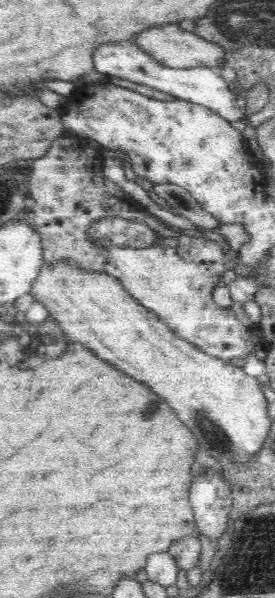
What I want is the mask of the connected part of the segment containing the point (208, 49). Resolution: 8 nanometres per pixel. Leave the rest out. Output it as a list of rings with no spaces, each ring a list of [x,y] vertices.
[[[163,25],[163,27],[151,27],[145,29],[143,33],[135,35],[135,39],[139,48],[143,48],[147,54],[151,54],[159,64],[169,66],[173,69],[189,69],[197,66],[212,67],[218,71],[222,66],[227,65],[225,59],[225,50],[220,44],[207,41],[203,37],[199,37],[194,32],[183,31],[177,25]]]

